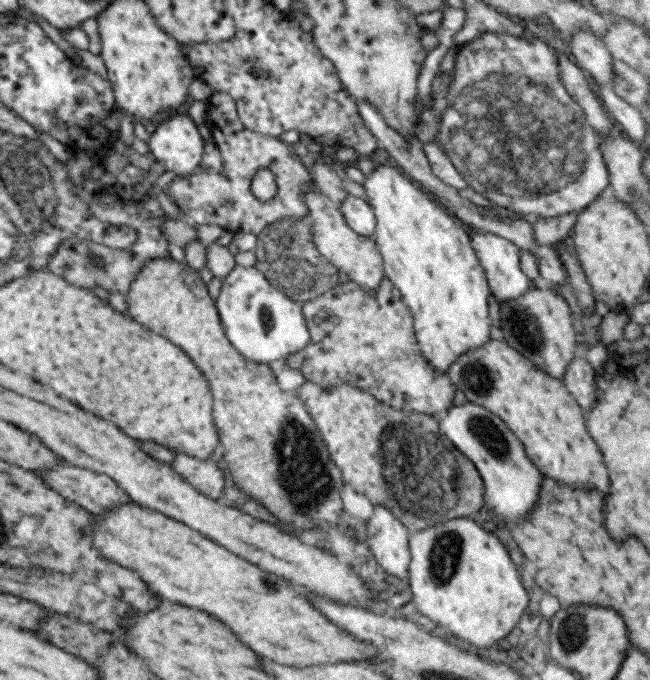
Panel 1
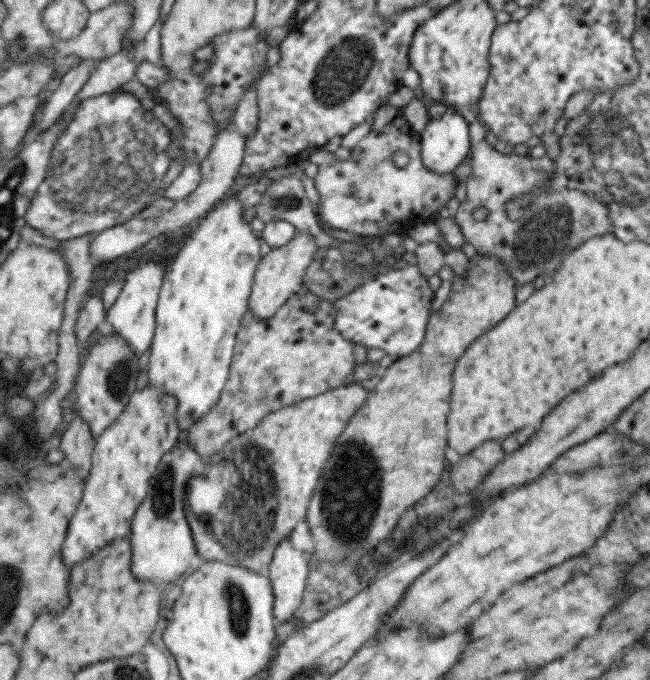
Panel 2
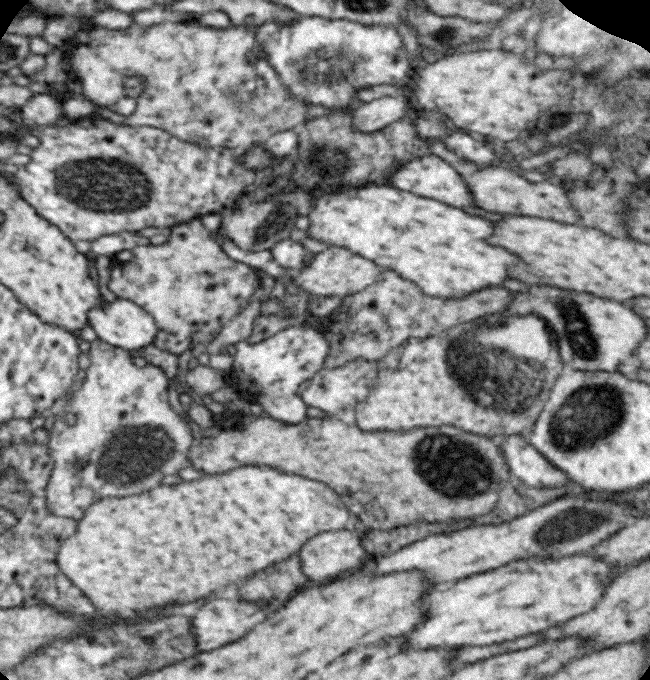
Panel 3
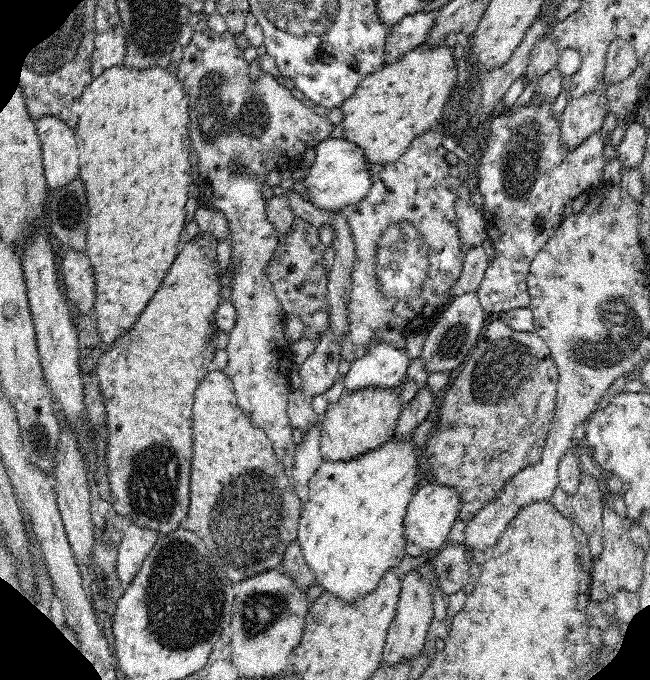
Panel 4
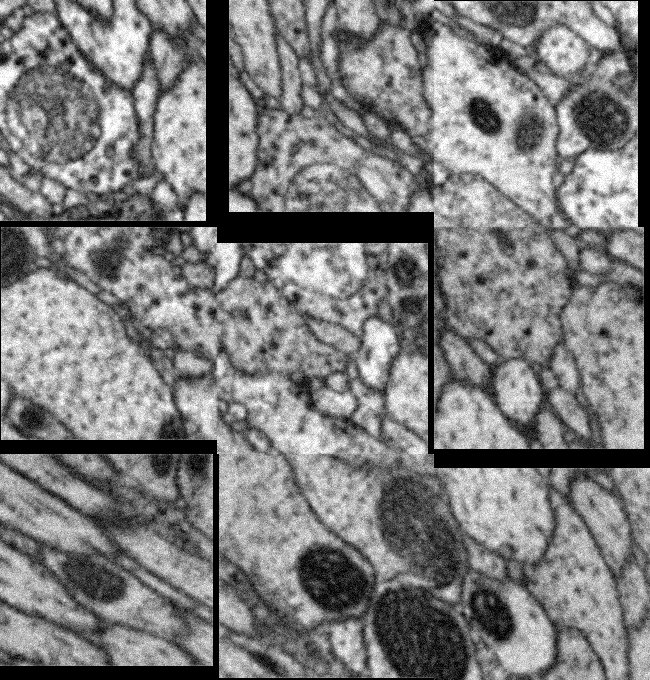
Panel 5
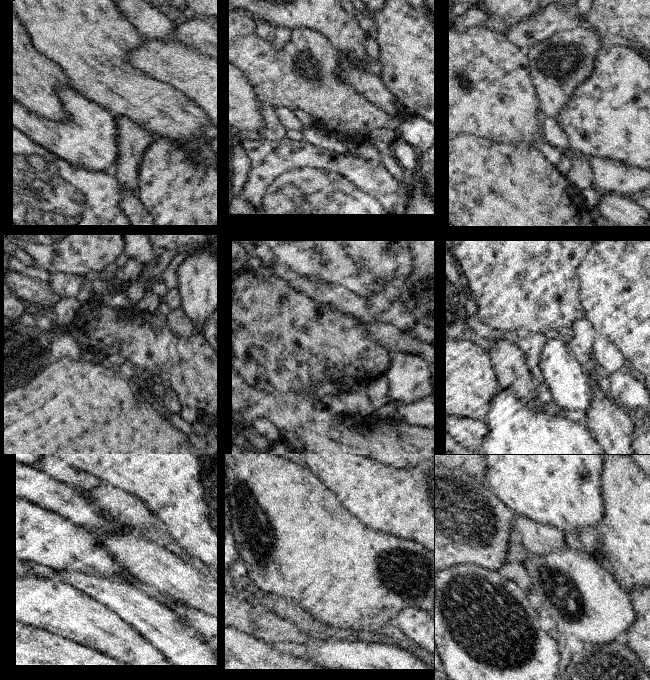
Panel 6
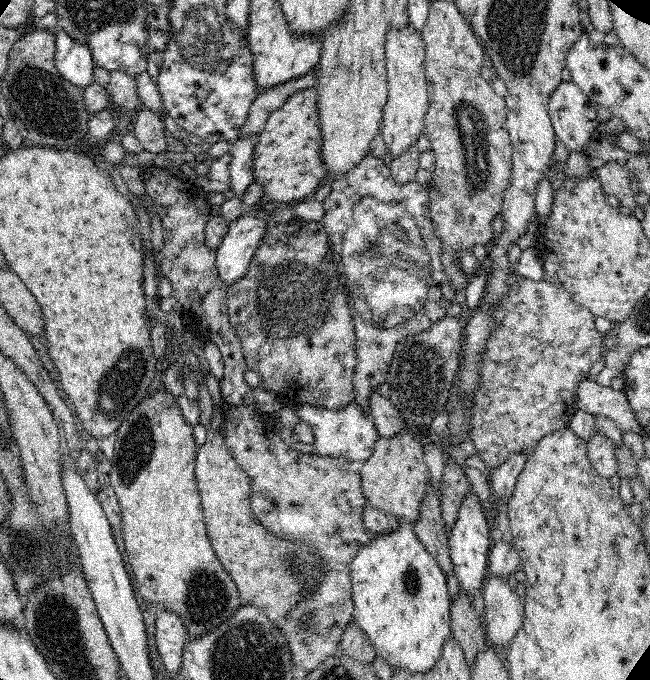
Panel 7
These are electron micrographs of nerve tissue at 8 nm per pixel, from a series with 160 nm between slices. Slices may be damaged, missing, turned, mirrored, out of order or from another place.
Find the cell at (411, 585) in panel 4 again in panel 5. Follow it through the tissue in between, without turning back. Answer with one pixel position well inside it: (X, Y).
(604, 514)

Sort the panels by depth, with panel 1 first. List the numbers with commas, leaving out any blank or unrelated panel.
1, 2, 3, 4, 5, 6, 7

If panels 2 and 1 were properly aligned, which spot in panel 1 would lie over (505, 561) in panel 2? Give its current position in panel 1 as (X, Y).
(168, 569)

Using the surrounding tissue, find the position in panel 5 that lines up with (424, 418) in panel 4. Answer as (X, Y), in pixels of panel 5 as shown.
(438, 302)

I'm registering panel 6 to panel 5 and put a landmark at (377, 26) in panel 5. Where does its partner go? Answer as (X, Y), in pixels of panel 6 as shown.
(322, 37)

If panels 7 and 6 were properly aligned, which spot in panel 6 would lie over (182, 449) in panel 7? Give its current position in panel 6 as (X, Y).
(298, 503)

